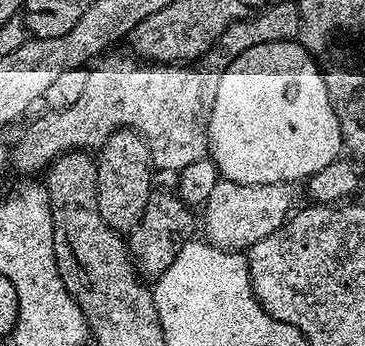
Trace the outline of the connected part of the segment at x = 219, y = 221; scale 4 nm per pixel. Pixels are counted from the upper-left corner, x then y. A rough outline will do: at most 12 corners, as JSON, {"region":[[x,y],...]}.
{"region":[[220,180],[209,245],[247,251],[293,212],[291,184]]}

